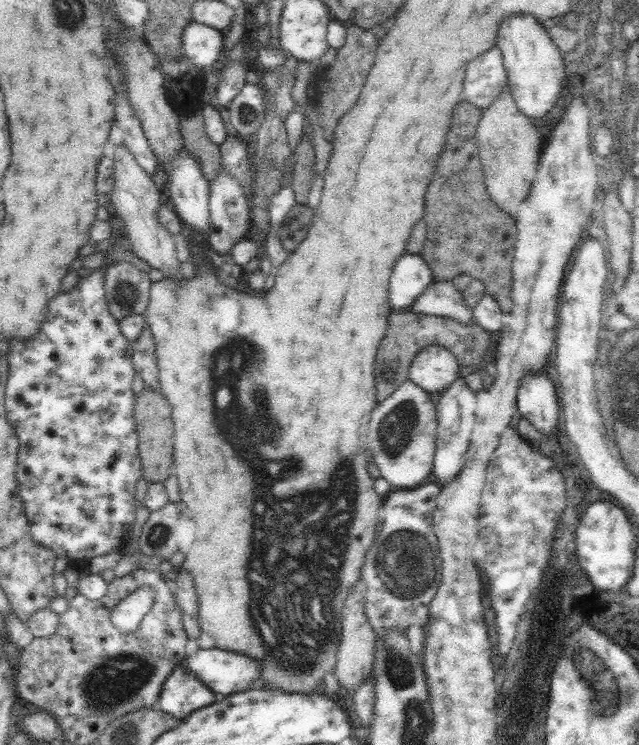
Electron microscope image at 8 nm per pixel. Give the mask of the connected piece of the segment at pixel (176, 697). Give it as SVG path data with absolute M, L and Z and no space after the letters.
M178 665L164 681L158 707L181 721L215 701L215 692L192 671Z

